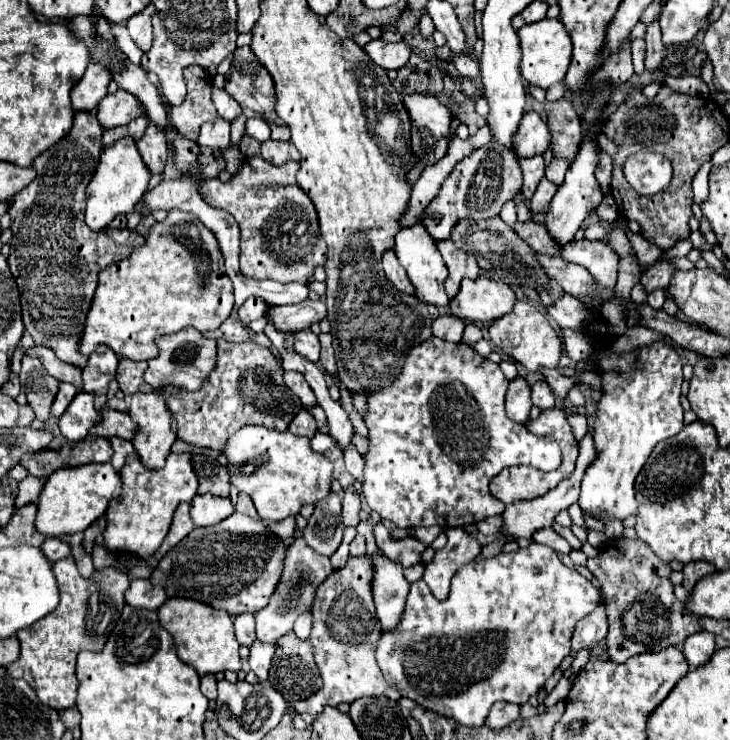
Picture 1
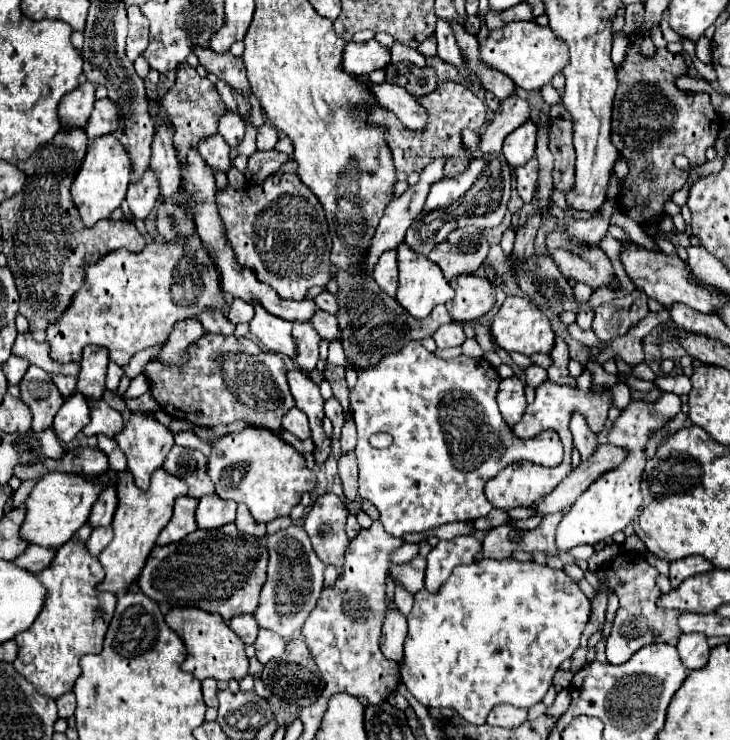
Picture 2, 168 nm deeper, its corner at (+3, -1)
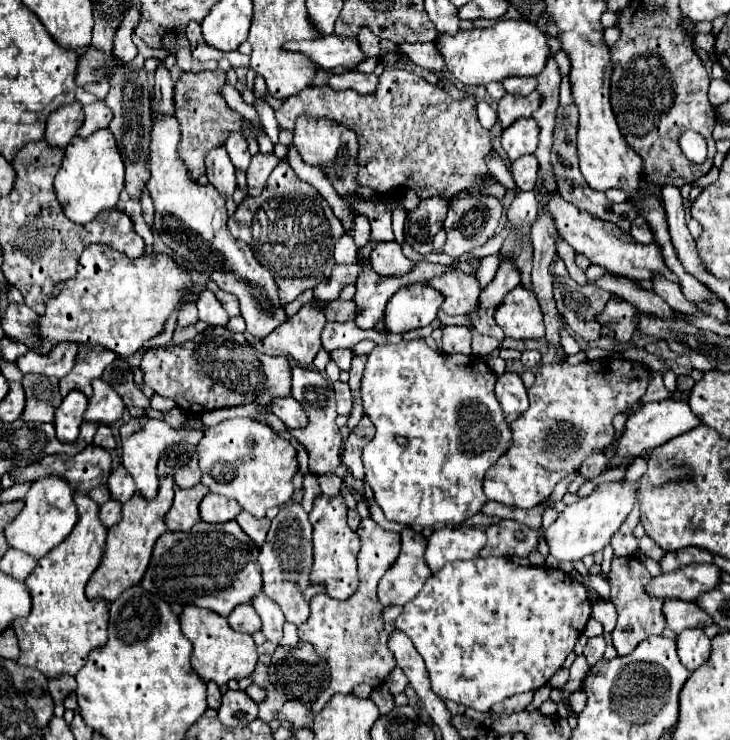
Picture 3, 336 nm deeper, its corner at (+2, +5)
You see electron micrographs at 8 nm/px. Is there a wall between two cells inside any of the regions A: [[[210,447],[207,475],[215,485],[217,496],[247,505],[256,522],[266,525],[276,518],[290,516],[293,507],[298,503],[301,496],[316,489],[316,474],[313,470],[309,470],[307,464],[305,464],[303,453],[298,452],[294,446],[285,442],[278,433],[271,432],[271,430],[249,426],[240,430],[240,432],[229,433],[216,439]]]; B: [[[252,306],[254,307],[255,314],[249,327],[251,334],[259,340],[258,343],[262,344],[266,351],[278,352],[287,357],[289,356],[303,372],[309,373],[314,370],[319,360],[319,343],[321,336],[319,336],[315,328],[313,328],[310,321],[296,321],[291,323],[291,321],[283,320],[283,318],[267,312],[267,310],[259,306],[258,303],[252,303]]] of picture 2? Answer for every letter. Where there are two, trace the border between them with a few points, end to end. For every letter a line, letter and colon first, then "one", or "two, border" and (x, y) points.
A: one
B: two, border (292, 323), (290, 333), (295, 343), (296, 362)

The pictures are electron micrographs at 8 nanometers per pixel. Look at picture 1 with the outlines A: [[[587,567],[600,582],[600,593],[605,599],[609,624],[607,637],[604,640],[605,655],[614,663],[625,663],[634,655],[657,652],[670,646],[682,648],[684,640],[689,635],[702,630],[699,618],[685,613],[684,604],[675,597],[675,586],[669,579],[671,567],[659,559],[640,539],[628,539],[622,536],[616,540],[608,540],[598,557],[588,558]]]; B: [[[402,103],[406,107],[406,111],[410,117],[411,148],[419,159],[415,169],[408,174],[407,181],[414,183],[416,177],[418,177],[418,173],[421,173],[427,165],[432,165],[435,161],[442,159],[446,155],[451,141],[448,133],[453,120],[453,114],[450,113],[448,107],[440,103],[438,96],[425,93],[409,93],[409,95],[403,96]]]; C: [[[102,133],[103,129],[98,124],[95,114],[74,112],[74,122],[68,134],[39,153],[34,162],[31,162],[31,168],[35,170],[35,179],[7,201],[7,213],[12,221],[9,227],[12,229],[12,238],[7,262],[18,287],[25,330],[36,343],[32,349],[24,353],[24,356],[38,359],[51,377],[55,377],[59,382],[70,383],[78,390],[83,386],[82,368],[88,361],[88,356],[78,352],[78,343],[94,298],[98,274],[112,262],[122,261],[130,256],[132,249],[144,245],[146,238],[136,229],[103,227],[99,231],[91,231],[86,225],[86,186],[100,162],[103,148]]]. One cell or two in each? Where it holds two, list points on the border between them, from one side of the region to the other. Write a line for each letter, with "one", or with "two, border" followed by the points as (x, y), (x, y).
A: one
B: one
C: two, border (36, 345), (45, 345), (51, 348), (60, 359), (82, 367)

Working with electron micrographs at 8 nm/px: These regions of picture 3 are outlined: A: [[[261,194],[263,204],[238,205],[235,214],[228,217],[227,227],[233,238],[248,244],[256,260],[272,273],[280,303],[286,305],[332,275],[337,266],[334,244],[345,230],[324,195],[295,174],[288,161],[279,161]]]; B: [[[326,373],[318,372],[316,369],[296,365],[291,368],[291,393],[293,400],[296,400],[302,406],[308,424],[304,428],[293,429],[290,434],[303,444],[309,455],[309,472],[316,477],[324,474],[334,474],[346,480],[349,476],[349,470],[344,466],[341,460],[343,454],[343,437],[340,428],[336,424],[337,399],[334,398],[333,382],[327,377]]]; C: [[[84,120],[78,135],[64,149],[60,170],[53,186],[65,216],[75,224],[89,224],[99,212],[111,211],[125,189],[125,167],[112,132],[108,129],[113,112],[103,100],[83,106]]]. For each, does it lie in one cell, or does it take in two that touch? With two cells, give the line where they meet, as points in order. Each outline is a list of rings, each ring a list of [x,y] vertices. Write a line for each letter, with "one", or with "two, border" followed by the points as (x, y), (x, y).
A: one
B: one
C: two, border (107, 128), (100, 128), (86, 137), (77, 135)

